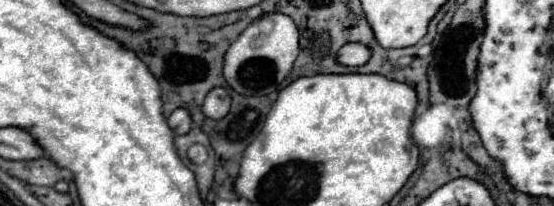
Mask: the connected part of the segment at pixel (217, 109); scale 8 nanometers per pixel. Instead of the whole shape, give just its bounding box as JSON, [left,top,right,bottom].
[203,88,231,120]

